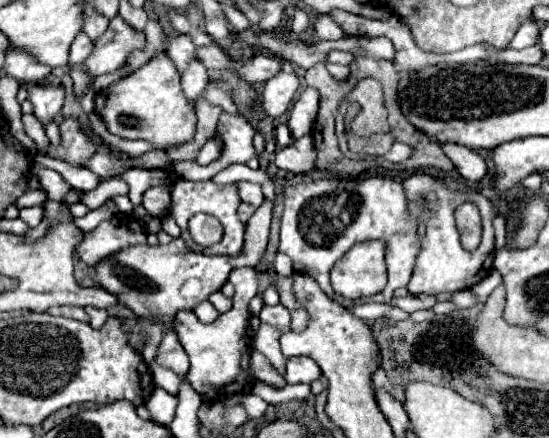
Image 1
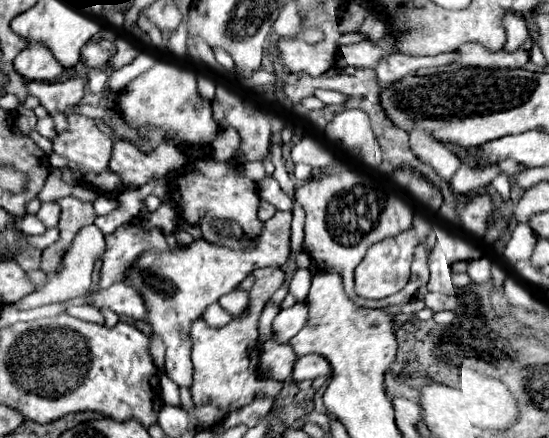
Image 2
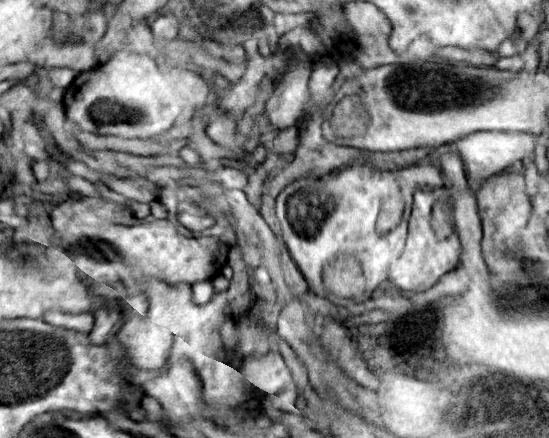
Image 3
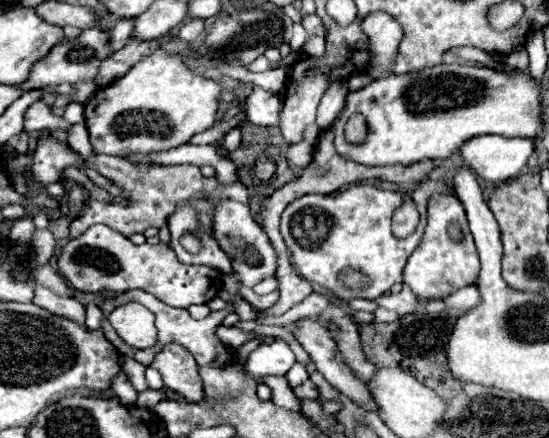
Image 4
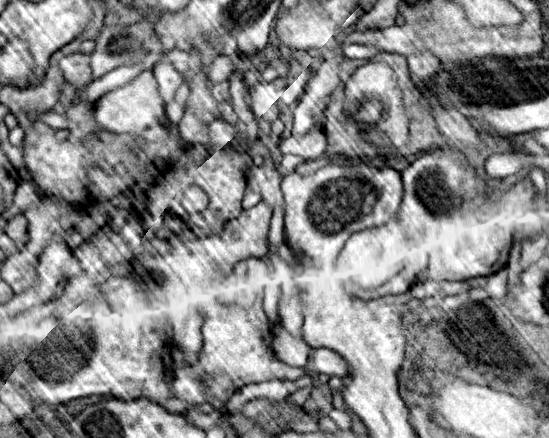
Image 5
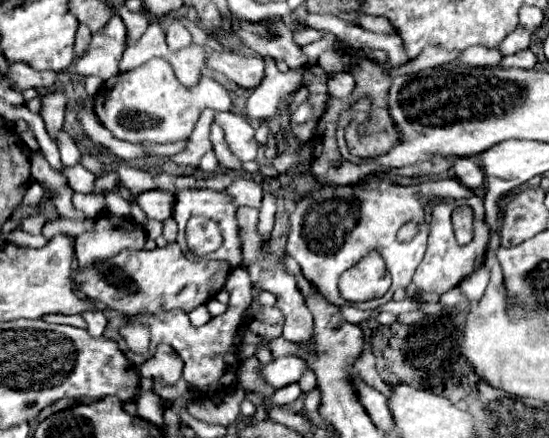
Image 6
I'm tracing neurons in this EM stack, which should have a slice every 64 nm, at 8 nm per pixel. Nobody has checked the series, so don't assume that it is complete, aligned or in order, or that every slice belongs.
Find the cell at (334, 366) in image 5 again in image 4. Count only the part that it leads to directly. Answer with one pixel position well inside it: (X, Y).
(275, 360)

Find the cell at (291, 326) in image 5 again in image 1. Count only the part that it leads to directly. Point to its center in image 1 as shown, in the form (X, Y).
(278, 317)

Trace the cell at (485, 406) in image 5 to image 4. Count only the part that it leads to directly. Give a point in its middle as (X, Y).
(413, 411)

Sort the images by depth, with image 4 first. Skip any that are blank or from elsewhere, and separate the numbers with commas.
4, 3, 6, 1, 2, 5

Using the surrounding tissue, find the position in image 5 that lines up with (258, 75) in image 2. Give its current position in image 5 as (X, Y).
(263, 53)

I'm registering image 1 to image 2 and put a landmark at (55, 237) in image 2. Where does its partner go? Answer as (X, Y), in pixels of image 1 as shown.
(37, 237)

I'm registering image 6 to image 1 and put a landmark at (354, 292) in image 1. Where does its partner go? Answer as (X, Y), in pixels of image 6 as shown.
(359, 297)

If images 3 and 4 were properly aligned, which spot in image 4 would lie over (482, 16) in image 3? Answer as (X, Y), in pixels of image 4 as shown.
(490, 12)

